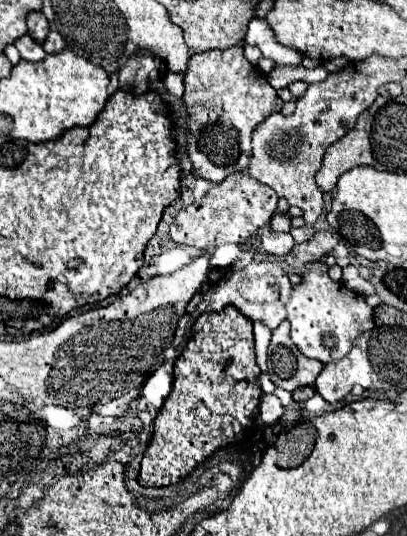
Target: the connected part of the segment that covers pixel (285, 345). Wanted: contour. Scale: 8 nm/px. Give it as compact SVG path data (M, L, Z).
M285 320L271 338L269 346L269 376L277 388L293 392L301 386L313 386L323 370L321 362L303 358L289 336L289 322Z

